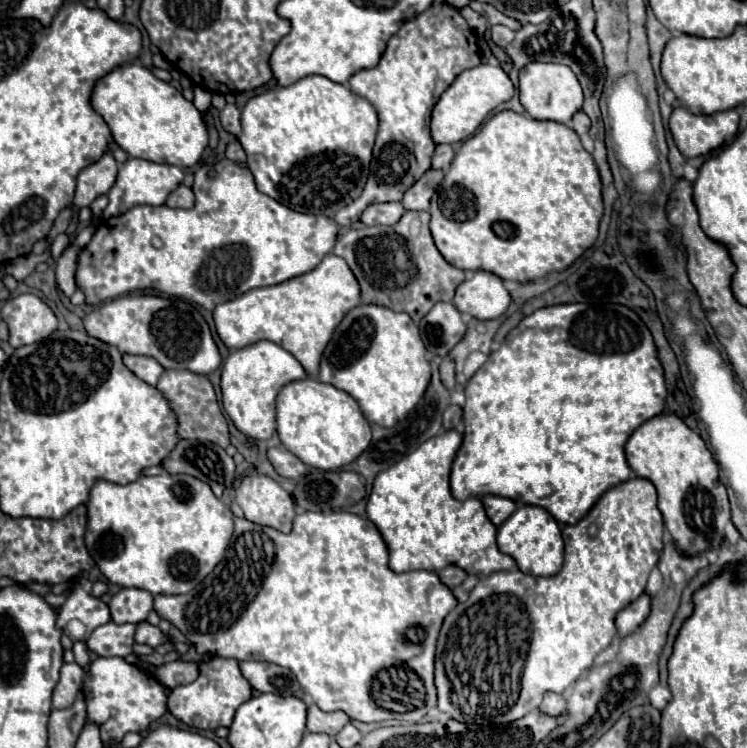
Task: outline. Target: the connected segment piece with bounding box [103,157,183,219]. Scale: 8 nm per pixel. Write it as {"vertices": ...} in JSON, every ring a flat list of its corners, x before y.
{"vertices":[[127,159,125,163,121,163,119,167,119,175,117,175,117,183,111,187,109,191,109,205,103,211,103,217,119,217,125,211,129,211,131,207,137,205,163,205,167,195,171,191,175,191,175,187,179,187,183,181,183,171,181,167,173,167,173,165,159,165,153,161,145,161,145,159]]}

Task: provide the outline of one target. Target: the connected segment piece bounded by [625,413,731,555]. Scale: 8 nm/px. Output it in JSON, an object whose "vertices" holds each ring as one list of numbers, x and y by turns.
{"vertices":[[669,413,669,415,657,415,645,421,639,429,635,429,625,445,625,453,627,453,627,463,635,471,635,475,649,479,655,485,665,529,671,533,675,547,679,547,679,551,691,551,691,555,695,555,695,551,707,551,707,547,719,549,725,539,725,525,731,519,731,513,729,513,725,487,723,483,719,483,717,463,713,461,713,455,707,449,705,441,695,431,691,431,677,415]]}

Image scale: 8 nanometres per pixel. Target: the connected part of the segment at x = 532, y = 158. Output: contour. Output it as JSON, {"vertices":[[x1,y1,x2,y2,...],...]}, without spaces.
{"vertices":[[499,111,479,129,479,133,475,133,461,145,449,171,445,173,443,183,437,187,437,191,431,199,431,233,433,233,433,241,439,249,439,253,451,265,455,265,463,271,479,271,479,269,491,271,491,273,499,275,501,279,525,283,525,281,533,281,533,279,545,277,555,271,565,271,569,265,573,265,573,261,579,259,597,241,601,215,603,215,603,199,601,199,599,171,597,171,593,157,583,149,579,135,573,129,569,129,567,125,561,125,555,121,537,121,527,115,519,115,515,111]]}

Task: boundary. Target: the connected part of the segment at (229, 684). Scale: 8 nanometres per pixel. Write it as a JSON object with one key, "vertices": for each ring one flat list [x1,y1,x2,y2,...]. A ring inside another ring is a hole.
{"vertices":[[213,657,201,663,201,673,193,683,175,687,169,693,167,707,179,721,187,723,189,727,215,731,217,727,229,727,237,707,247,699,251,699,251,685,241,675,239,663,235,659]]}

